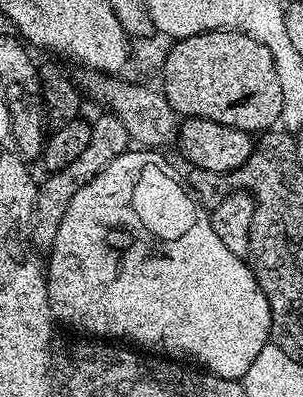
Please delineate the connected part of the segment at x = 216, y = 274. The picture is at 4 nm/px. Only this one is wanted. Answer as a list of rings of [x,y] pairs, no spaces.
[[[155,148],[128,149],[126,154],[117,156],[113,164],[109,164],[93,180],[89,180],[89,184],[85,184],[85,188],[81,188],[81,192],[77,192],[73,200],[69,200],[69,208],[65,208],[65,216],[61,216],[61,228],[57,228],[55,242],[49,251],[51,259],[46,259],[45,262],[52,319],[56,323],[64,322],[65,325],[80,330],[83,333],[80,335],[94,336],[99,340],[122,340],[155,356],[170,356],[175,360],[196,358],[204,371],[216,374],[218,378],[241,380],[249,372],[249,364],[257,360],[257,352],[261,352],[261,348],[268,345],[271,338],[271,310],[267,294],[259,287],[259,282],[246,261],[240,255],[229,252],[225,244],[221,244],[217,232],[213,232],[210,213],[196,201],[191,190],[182,181],[179,183],[171,175],[166,160],[159,154],[162,153]]]

